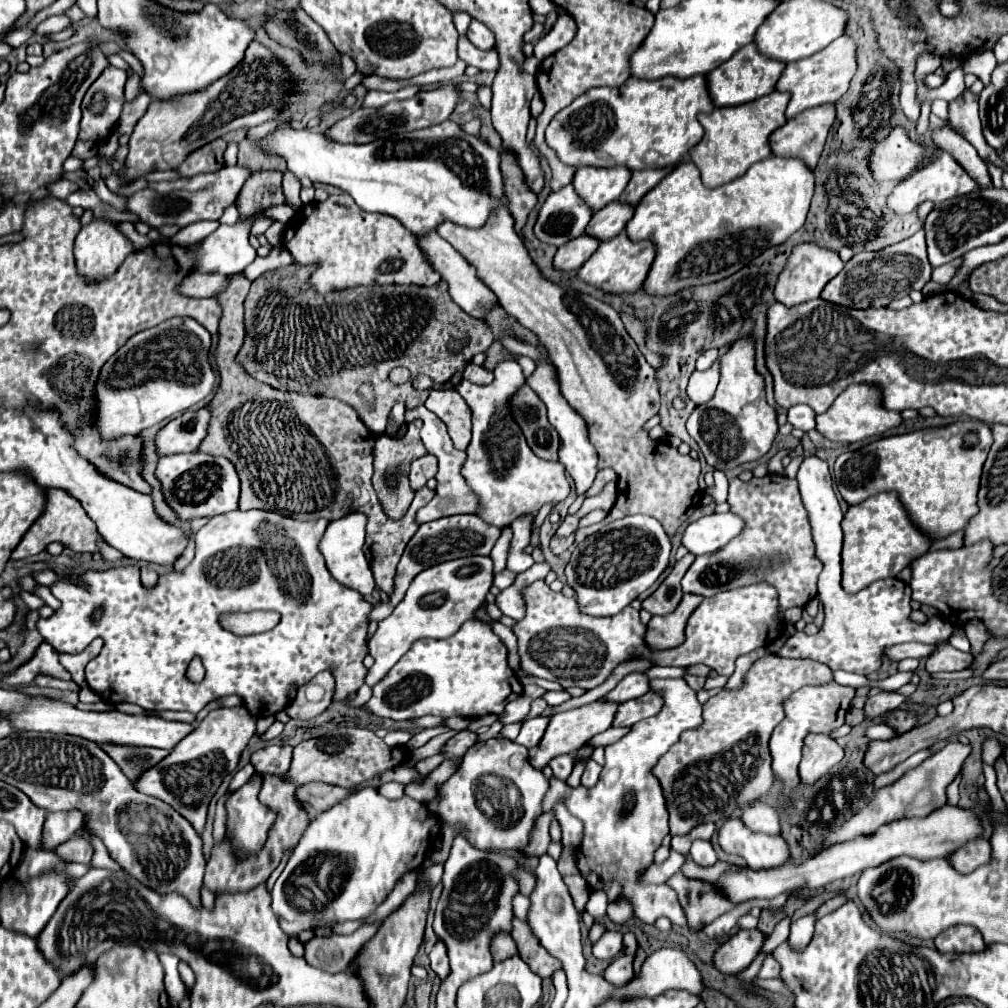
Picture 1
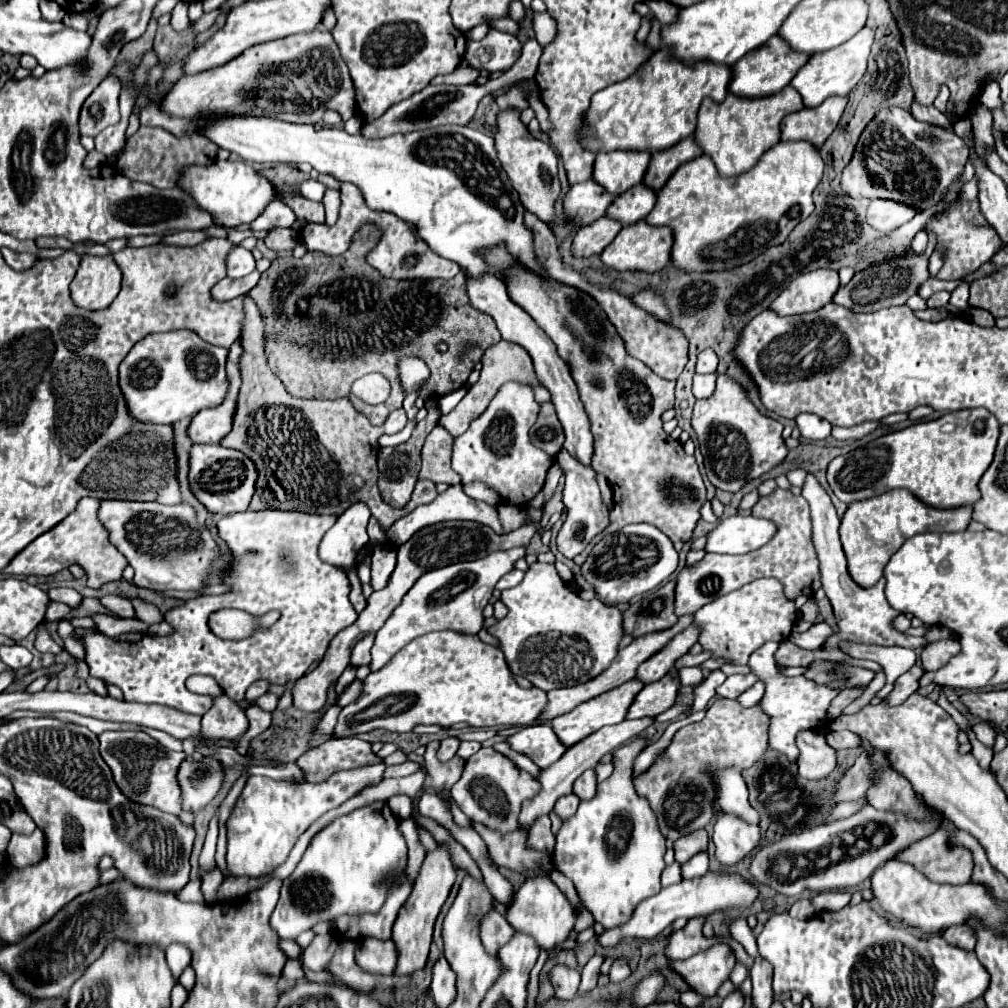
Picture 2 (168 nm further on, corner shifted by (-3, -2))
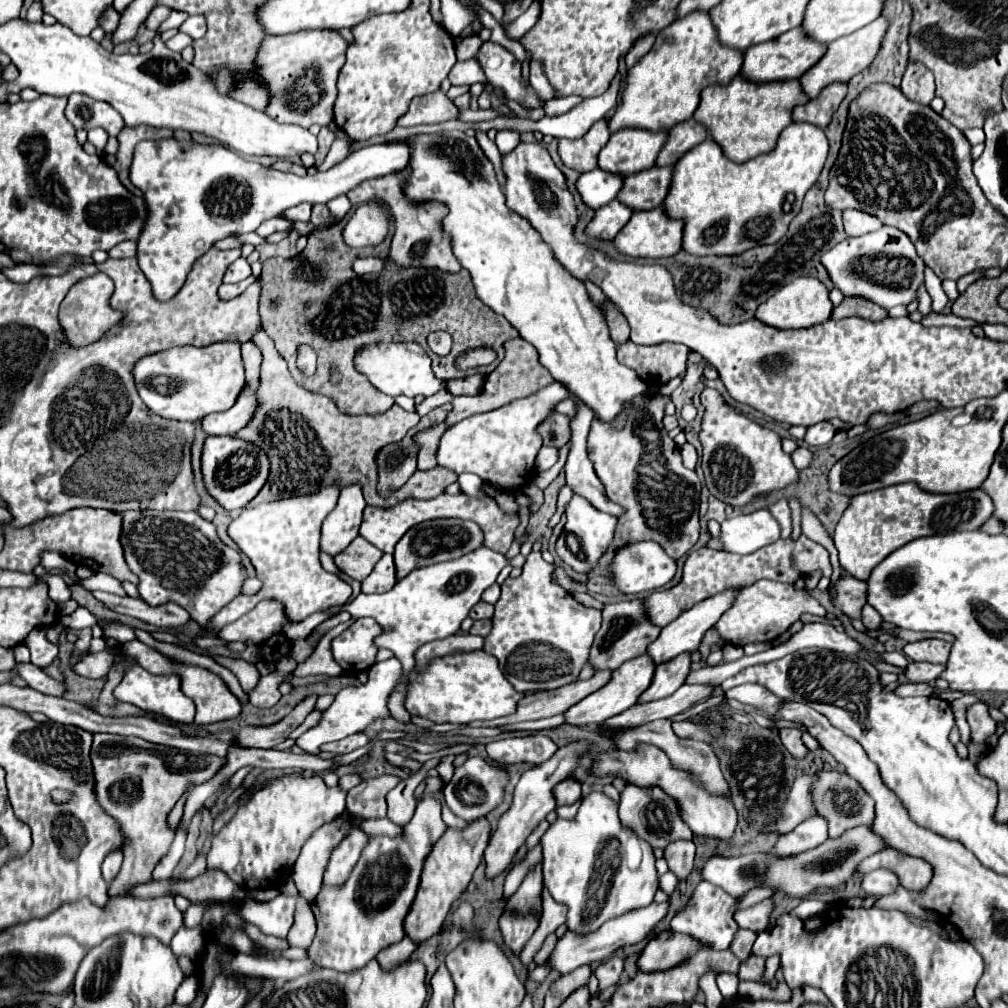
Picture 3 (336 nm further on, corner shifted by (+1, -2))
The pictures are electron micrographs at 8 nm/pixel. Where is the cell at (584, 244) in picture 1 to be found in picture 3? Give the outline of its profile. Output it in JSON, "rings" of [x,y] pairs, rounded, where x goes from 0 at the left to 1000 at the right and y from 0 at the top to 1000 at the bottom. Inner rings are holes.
{"rings":[[[609,197],[607,201],[603,201],[601,205],[595,205],[591,209],[589,217],[581,223],[581,233],[589,235],[589,237],[607,239],[611,235],[611,231],[623,221],[625,213],[627,213],[627,209]]]}

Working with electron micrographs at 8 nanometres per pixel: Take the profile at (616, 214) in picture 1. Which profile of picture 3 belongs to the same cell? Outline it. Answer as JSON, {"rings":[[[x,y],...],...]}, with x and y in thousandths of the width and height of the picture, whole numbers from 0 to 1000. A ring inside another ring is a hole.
{"rings":[[[645,166],[645,170],[635,170],[619,178],[619,184],[613,191],[613,199],[625,205],[627,209],[651,207],[665,186],[667,166]]]}

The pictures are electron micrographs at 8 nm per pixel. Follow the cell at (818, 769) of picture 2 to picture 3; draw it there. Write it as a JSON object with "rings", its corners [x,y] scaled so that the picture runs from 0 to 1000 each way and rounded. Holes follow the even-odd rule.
{"rings":[[[774,723],[774,733],[778,741],[784,745],[788,753],[798,753],[802,749],[802,741],[796,735],[796,725],[792,723]]]}

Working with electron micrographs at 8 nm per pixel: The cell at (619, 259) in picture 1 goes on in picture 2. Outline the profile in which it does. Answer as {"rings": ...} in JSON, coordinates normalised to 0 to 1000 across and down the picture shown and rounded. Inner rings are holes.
{"rings":[[[633,219],[627,223],[617,225],[617,229],[611,233],[611,237],[597,249],[597,259],[601,265],[611,269],[653,269],[661,265],[665,259],[665,245],[669,241],[669,233],[665,233],[665,225],[649,225],[641,219]]]}

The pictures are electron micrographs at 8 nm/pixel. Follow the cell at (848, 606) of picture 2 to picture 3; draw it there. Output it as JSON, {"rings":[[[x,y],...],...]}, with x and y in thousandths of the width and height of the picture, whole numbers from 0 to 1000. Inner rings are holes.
{"rings":[[[839,566],[827,578],[825,600],[839,608],[843,614],[855,612],[855,602],[859,600],[859,578],[843,572]]]}

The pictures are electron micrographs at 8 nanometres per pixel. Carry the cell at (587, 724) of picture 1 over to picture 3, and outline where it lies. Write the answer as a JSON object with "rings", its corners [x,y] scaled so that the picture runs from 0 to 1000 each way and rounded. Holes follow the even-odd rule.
{"rings":[[[635,650],[635,652],[629,652],[629,654],[621,656],[621,658],[617,658],[609,666],[607,674],[597,684],[593,684],[591,688],[583,689],[579,695],[567,699],[560,707],[562,717],[569,719],[569,721],[581,721],[581,719],[587,719],[587,717],[599,717],[603,711],[615,709],[617,705],[621,705],[627,699],[631,699],[631,693],[635,691],[635,688],[643,684],[645,676],[647,676],[647,670],[649,670],[649,658],[645,658],[643,650]]]}

